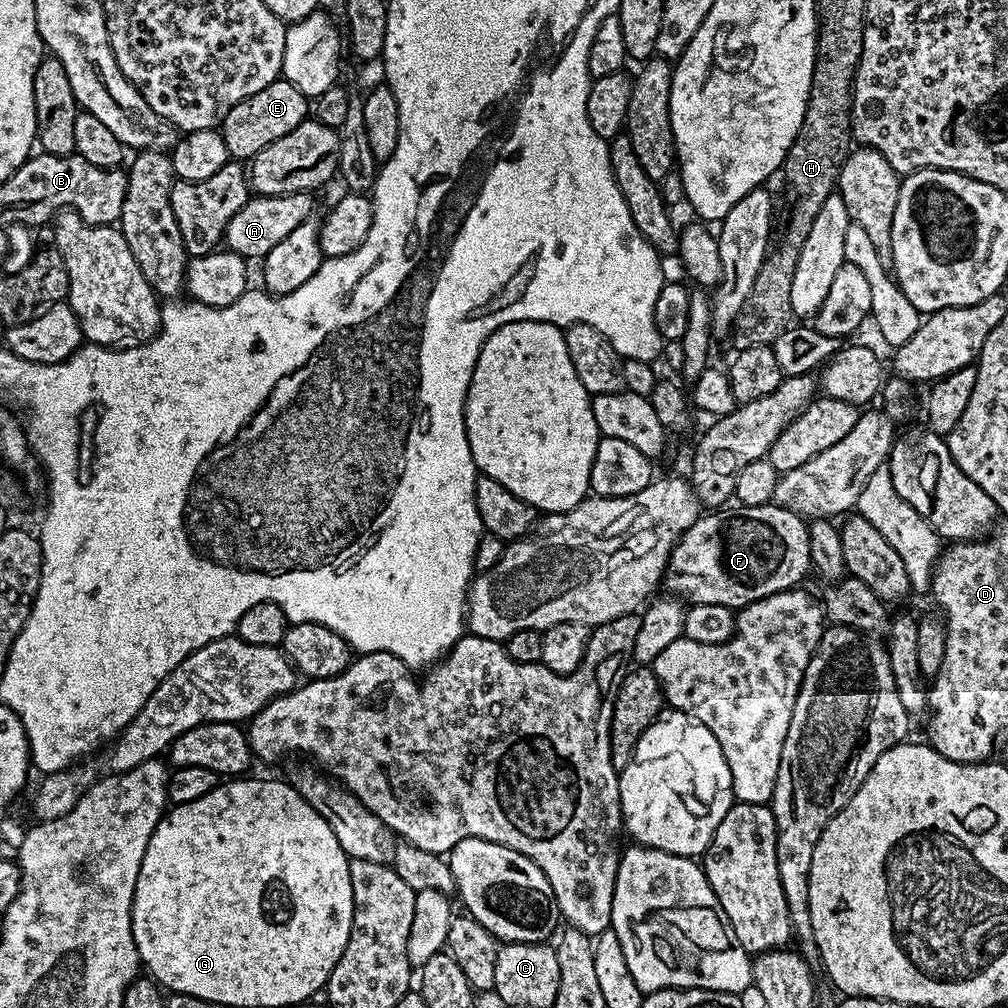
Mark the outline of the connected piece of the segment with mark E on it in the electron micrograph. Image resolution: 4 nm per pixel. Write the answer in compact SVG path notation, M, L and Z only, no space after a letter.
M281 78L270 82L270 86L262 86L258 94L250 94L250 98L242 98L238 106L234 106L225 114L218 131L226 142L229 157L236 162L248 162L258 154L258 150L266 150L270 142L278 142L278 138L290 134L294 126L309 119L309 116L309 97L304 96L302 90L298 90L298 86Z

